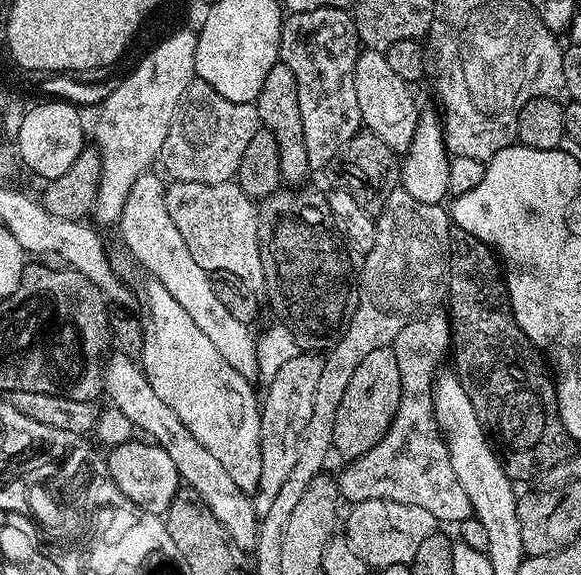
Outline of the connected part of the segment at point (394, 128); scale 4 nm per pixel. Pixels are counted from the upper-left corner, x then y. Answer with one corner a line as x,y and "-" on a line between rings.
362,50
355,61
355,101
359,101
359,113
364,130
375,133
383,145
395,153
405,153
416,133
419,106
413,100
410,84
397,76
383,51

